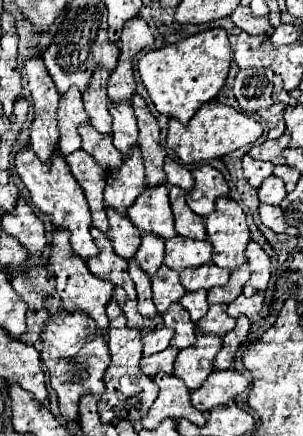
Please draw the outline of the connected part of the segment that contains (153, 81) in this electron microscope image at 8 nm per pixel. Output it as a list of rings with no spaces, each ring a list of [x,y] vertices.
[[[206,29],[174,45],[148,51],[138,61],[140,79],[158,113],[188,123],[190,117],[222,89],[232,63],[230,41],[224,29]]]

